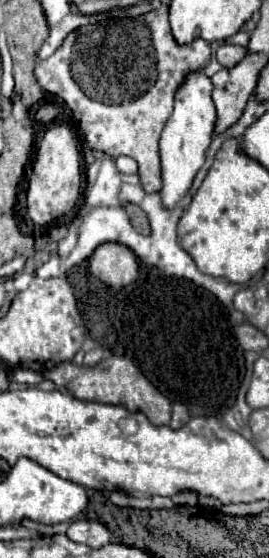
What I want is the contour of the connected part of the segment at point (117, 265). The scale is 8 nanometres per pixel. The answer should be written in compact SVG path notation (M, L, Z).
M99 245L89 259L91 273L99 277L111 291L119 291L125 285L133 283L139 271L137 257L125 245Z

